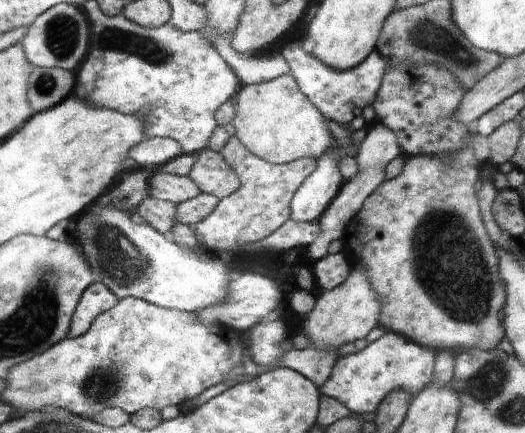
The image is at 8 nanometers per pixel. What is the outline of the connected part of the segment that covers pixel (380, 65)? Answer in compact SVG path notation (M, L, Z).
M288 40L284 43L288 43L288 45L284 45L280 53L290 66L289 73L296 80L300 91L318 108L326 121L342 124L347 117L346 107L347 109L355 109L355 107L363 109L364 106L371 105L378 95L384 72L389 63L378 51L372 51L366 60L353 68L339 70L314 57L307 50L303 41Z

